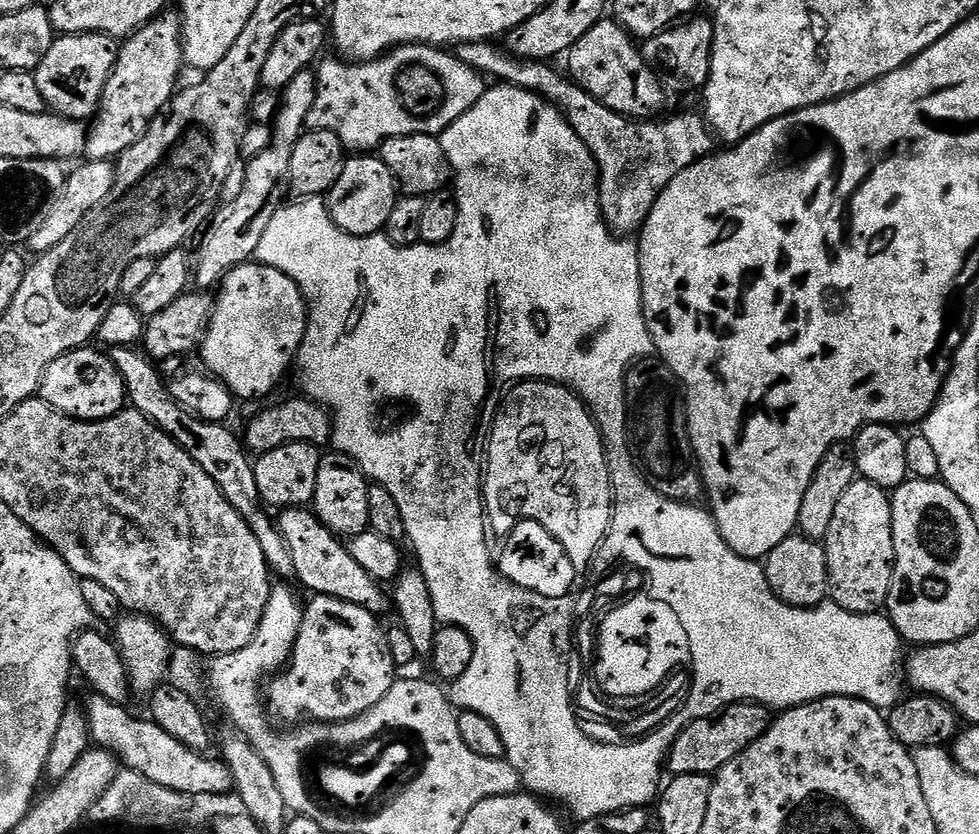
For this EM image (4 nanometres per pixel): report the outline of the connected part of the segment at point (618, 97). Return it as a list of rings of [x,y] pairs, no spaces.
[[[605,18],[590,26],[590,30],[586,30],[586,34],[582,34],[582,38],[578,38],[578,42],[566,53],[567,60],[567,75],[598,98],[598,102],[606,104],[610,110],[621,112],[623,116],[644,118],[659,113],[656,111],[664,104],[661,77],[645,64],[637,41],[615,19]]]

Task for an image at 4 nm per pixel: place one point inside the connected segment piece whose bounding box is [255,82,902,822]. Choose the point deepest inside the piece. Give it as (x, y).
(532, 285)

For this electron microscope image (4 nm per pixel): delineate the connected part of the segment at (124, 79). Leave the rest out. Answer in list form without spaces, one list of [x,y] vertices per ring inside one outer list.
[[[172,10],[161,12],[119,45],[116,65],[104,87],[99,109],[91,121],[92,129],[86,132],[89,161],[108,162],[111,156],[119,157],[143,136],[148,121],[168,104],[177,91],[176,79],[180,76],[183,61],[180,16]]]

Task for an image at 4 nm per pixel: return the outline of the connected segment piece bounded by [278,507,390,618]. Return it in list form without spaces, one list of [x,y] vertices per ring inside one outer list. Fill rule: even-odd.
[[[307,507],[285,508],[279,513],[278,523],[282,538],[286,540],[286,546],[290,548],[290,558],[294,558],[295,579],[300,580],[302,587],[309,588],[309,593],[338,598],[342,602],[362,606],[371,616],[377,618],[384,618],[384,615],[390,612],[390,596],[387,591],[384,593],[380,589],[383,588],[381,581],[370,578],[370,574],[366,574],[366,570],[362,570],[362,566],[358,566],[358,562],[354,562],[354,558],[348,552],[347,543],[336,533],[330,531],[317,518],[315,511],[309,510]]]

